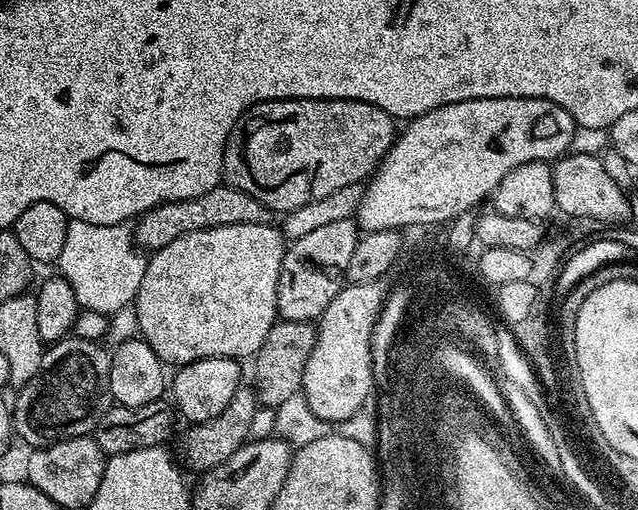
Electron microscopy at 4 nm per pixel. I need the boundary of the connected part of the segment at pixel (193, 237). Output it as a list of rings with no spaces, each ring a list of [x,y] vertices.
[[[212,227],[187,233],[148,256],[135,306],[140,338],[155,349],[162,364],[184,365],[200,359],[245,361],[256,356],[279,319],[276,290],[287,240],[275,228]]]

